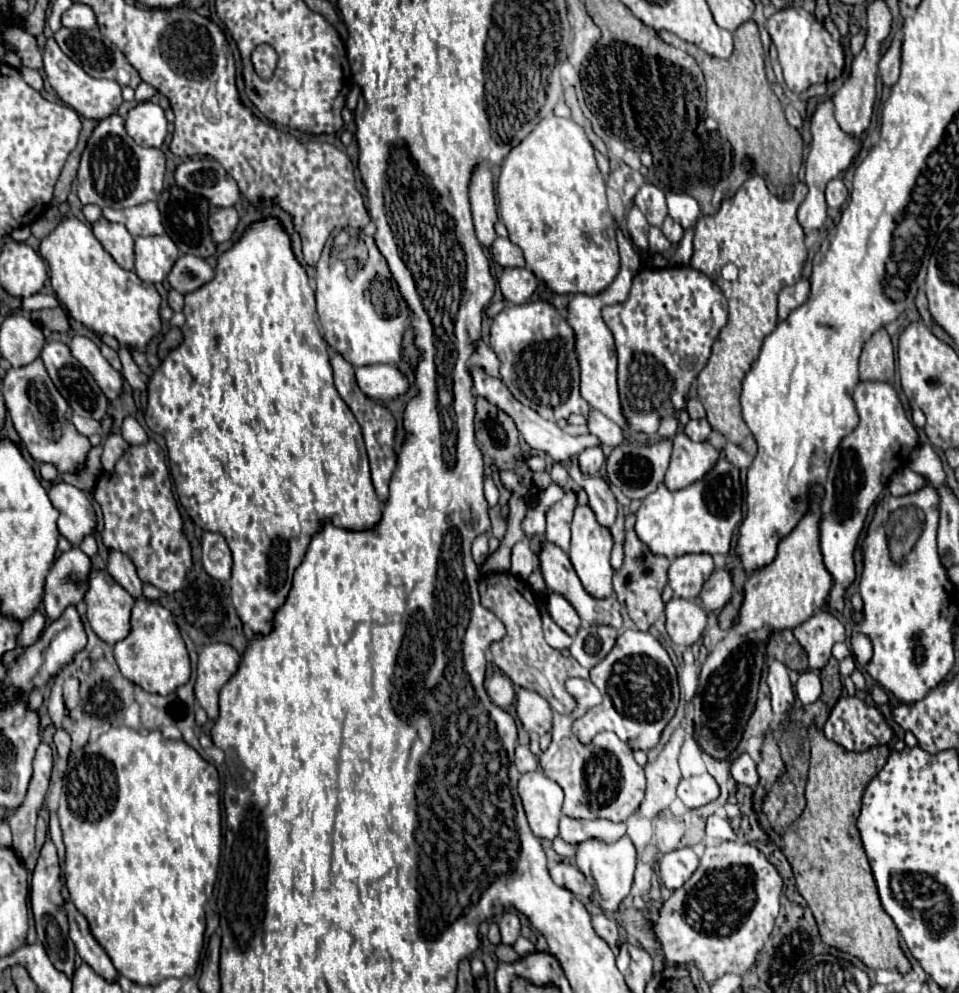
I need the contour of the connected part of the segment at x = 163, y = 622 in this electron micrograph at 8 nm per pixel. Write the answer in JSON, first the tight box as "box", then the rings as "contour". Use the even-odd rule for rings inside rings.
{"box":[114,597,190,695],"contour":[[[138,597],[130,615],[130,633],[114,645],[114,659],[126,679],[140,685],[144,691],[168,695],[190,679],[190,659],[184,639],[174,623],[172,613],[160,603]],[[136,623],[142,623],[136,627]]]}

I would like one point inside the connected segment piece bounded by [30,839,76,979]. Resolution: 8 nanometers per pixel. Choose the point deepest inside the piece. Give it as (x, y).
(46, 897)

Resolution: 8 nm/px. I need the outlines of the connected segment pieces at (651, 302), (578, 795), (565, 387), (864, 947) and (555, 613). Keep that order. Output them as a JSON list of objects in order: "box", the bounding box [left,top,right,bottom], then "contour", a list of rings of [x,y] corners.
[{"box":[602,267,728,435],"contour":[[[694,267],[640,269],[624,303],[604,307],[602,317],[616,339],[618,387],[632,431],[654,435],[662,417],[686,405],[692,379],[710,357],[710,347],[728,323],[722,289]]]},{"box":[540,679,646,823],"contour":[[[568,679],[566,691],[576,699],[576,709],[570,715],[554,715],[552,721],[552,743],[540,755],[542,771],[556,781],[564,791],[564,807],[562,813],[576,819],[608,819],[614,823],[626,821],[634,815],[646,793],[646,777],[644,769],[634,761],[630,747],[612,747],[612,767],[598,767],[596,755],[590,747],[584,747],[570,733],[570,723],[584,715],[590,707],[602,701],[600,691],[586,679]]]},{"box":[490,301,590,421],"contour":[[[530,301],[502,309],[490,329],[490,345],[500,359],[500,377],[510,393],[544,419],[560,421],[572,413],[588,417],[590,405],[580,395],[576,333],[552,303]]]},{"box":[778,657,910,973],"contour":[[[834,657],[820,671],[820,679],[822,679],[820,699],[804,709],[812,749],[808,783],[804,791],[806,809],[786,829],[786,835],[782,837],[778,847],[794,871],[798,891],[812,909],[812,915],[820,929],[820,937],[826,945],[836,947],[838,951],[844,951],[852,957],[858,957],[868,969],[874,971],[888,969],[908,973],[910,963],[900,949],[898,931],[892,919],[886,915],[886,911],[882,911],[866,853],[862,851],[862,843],[854,829],[862,793],[870,783],[870,779],[884,767],[890,755],[890,747],[882,745],[872,747],[870,751],[856,753],[846,751],[838,743],[826,739],[822,733],[822,725],[828,719],[830,709],[842,695],[838,661]]]},{"box":[546,593,580,637],"contour":[[[548,593],[546,609],[548,609],[550,617],[554,619],[554,623],[560,629],[564,629],[570,637],[576,635],[576,631],[580,627],[580,617],[578,617],[576,609],[570,605],[570,601],[564,595],[560,595],[560,593]]]}]

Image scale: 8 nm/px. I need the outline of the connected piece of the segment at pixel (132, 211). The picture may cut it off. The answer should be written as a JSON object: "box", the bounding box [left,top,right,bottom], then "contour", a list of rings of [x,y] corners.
{"box":[102,201,164,237],"contour":[[[154,201],[138,205],[138,207],[130,207],[130,209],[102,209],[104,217],[108,221],[114,223],[122,223],[130,235],[138,237],[138,235],[162,235],[164,227],[162,227],[162,217],[158,211],[158,205]]]}

